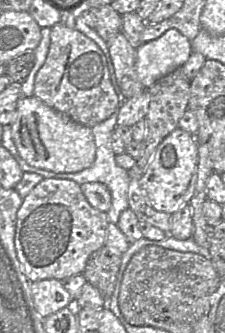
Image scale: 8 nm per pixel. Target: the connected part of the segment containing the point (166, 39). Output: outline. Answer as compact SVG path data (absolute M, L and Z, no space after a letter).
M169 29L160 37L147 43L141 43L136 49L136 72L145 89L154 85L159 79L173 70L182 67L190 57L192 41L177 29Z

